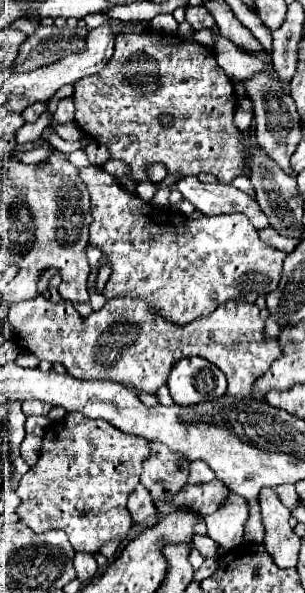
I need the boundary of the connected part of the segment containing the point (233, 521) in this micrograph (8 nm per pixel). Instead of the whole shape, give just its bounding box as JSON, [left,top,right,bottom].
[204,495,248,551]

